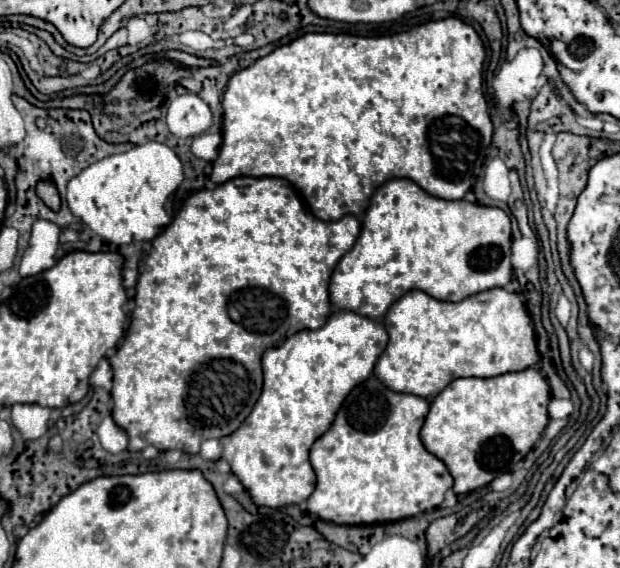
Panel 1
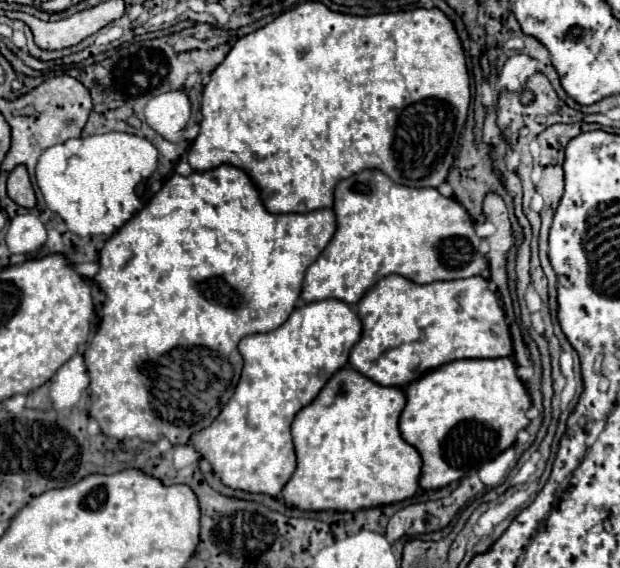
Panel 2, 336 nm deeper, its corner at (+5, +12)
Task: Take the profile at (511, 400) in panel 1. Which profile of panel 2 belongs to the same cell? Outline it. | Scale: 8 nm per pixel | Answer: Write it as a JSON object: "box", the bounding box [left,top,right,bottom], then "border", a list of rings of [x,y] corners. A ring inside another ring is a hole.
{"box":[398,358,530,488],"border":[[[512,358],[454,360],[408,384],[406,408],[400,414],[398,428],[402,438],[422,456],[422,472],[418,478],[420,488],[444,488],[450,482],[458,482],[464,474],[472,474],[486,462],[494,460],[500,452],[510,448],[516,442],[518,432],[528,426],[528,408],[530,396],[516,376],[516,364]]]}

